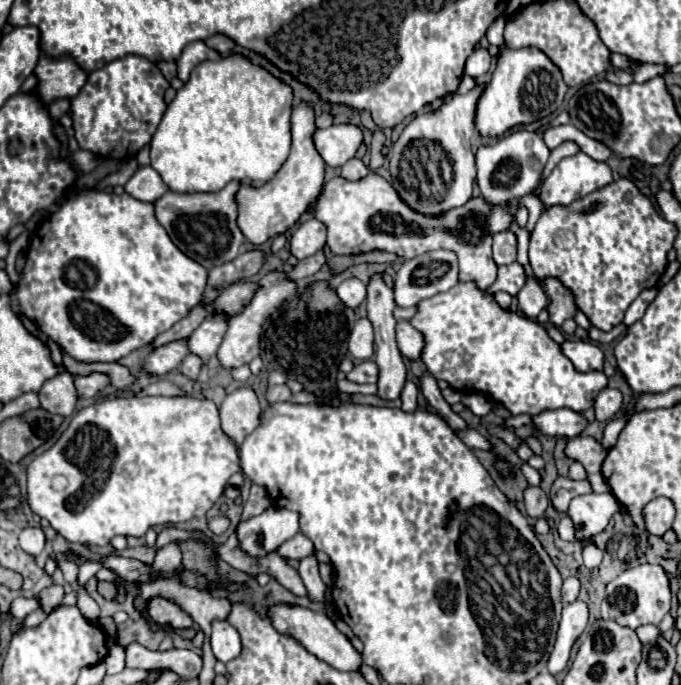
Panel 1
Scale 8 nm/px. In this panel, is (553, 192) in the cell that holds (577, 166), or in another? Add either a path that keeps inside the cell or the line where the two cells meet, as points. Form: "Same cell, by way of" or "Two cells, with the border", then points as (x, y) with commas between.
Same cell, by way of (564, 179)

